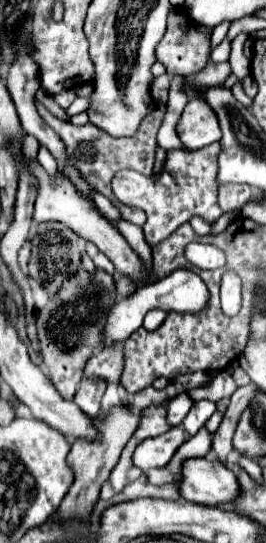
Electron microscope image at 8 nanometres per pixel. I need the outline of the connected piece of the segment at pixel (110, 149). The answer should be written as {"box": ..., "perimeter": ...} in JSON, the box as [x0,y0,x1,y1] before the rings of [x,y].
{"box":[37,101,165,225],"perimeter":[[[37,101],[37,109],[39,109],[41,117],[47,121],[47,125],[51,125],[51,129],[55,129],[55,133],[59,133],[59,137],[63,137],[63,143],[67,145],[67,153],[71,153],[71,165],[75,165],[83,173],[83,177],[87,177],[91,189],[99,189],[121,211],[121,217],[123,219],[139,225],[139,209],[131,209],[127,205],[121,205],[117,199],[113,199],[111,179],[113,179],[113,173],[117,173],[121,169],[133,169],[133,171],[139,171],[143,175],[153,175],[153,161],[155,161],[155,147],[157,147],[157,131],[161,127],[165,109],[159,107],[159,109],[151,111],[143,119],[143,123],[139,125],[137,133],[133,137],[129,137],[129,139],[115,139],[109,133],[105,133],[103,129],[95,127],[93,123],[87,123],[87,125],[81,125],[81,127],[77,127],[73,123],[65,123],[65,121],[53,117],[39,101]]]}

